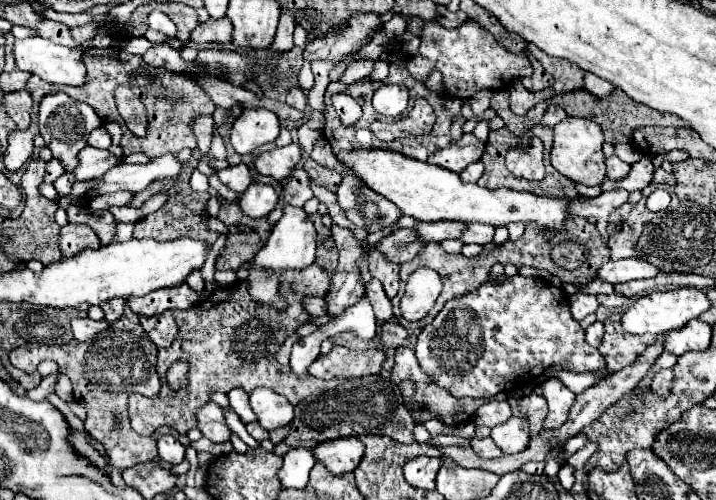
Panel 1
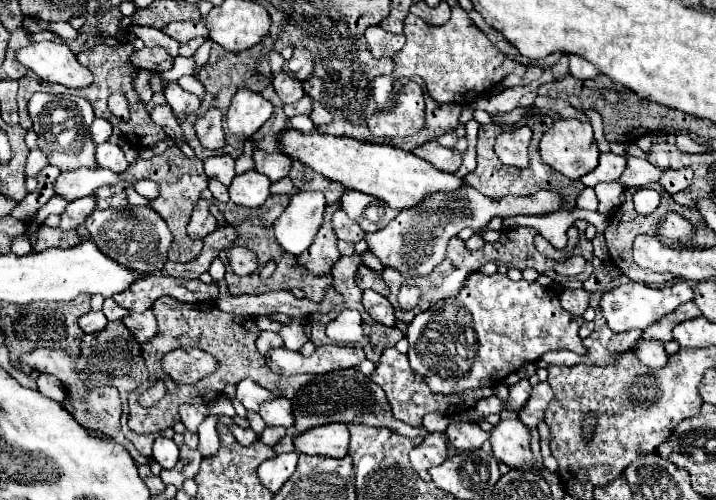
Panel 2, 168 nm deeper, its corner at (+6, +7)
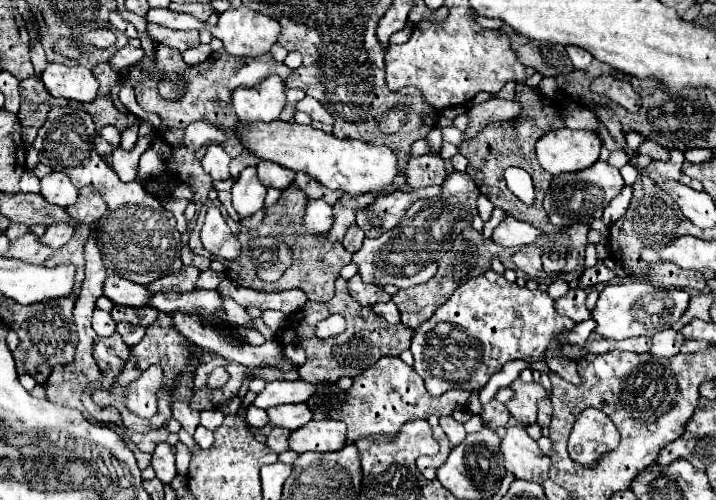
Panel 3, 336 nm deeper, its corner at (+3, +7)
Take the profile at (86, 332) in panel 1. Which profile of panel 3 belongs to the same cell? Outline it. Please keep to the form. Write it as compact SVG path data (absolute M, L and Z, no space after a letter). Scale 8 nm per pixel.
M95 310L93 312L93 330L97 332L97 336L111 336L115 332L115 320L111 318L109 312Z

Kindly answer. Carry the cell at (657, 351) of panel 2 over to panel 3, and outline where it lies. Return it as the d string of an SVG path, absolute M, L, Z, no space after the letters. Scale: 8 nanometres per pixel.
M663 330L663 332L653 336L653 348L651 348L651 352L655 356L671 358L671 356L675 356L679 352L683 342L685 342L685 338L683 338L681 332L677 332L677 330Z

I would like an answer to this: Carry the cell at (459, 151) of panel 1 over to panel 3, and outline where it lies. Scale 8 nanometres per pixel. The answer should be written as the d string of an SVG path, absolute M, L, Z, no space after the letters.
M425 154L409 162L407 184L411 188L425 188L425 186L441 184L443 180L445 180L445 162L441 156Z

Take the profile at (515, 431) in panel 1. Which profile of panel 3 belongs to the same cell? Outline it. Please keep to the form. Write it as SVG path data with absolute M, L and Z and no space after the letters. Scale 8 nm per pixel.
M507 426L501 444L505 468L515 478L529 482L543 482L549 474L549 456L543 454L537 442L525 432L523 426Z

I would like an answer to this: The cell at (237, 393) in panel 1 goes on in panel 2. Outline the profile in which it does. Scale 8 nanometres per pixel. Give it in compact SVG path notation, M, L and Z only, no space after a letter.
M242 380L236 384L236 400L240 400L244 404L246 410L250 412L258 412L258 406L268 400L274 398L276 394L264 390L262 386L256 386L252 380Z

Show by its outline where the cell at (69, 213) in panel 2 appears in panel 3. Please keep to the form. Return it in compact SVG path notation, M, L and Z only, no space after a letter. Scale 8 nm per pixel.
M67 224L51 226L51 228L47 228L47 232L39 238L39 242L45 244L45 246L49 246L49 248L53 248L53 250L57 250L57 248L65 246L65 244L71 240L73 230L75 230L75 226L67 226Z

